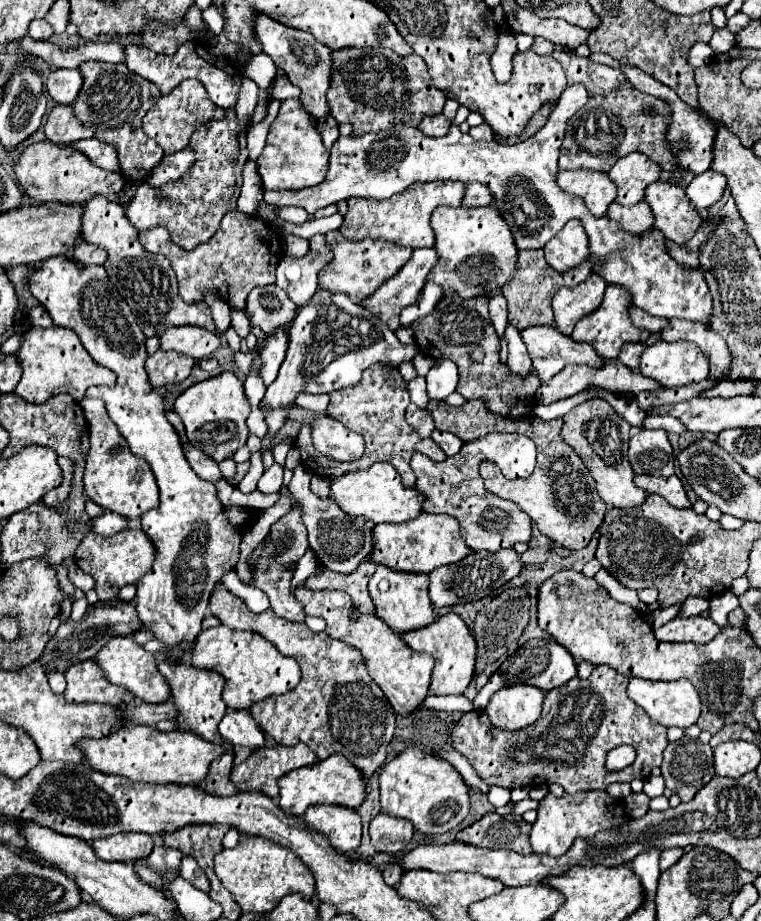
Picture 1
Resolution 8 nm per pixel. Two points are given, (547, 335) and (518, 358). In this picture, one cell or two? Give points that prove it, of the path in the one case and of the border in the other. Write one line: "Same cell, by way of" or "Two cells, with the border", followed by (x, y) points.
Two cells, with the border (520, 333), (521, 338), (525, 341), (527, 352), (529, 353), (529, 356), (532, 360), (532, 371)

